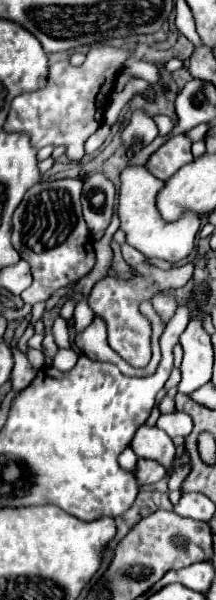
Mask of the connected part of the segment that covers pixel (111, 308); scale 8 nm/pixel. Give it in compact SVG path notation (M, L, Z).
M128 243L121 245L121 253L126 259L126 263L134 269L134 277L132 279L118 279L118 277L110 277L106 275L104 279L100 279L90 293L90 307L92 311L102 317L108 325L108 341L110 347L130 365L134 367L144 367L150 361L150 325L148 319L140 313L140 303L142 301L150 301L152 297L170 291L170 289L180 289L182 285L186 285L186 281L192 275L184 275L182 267L178 269L158 269L154 265L148 263L148 257L142 255L136 249L128 249Z

